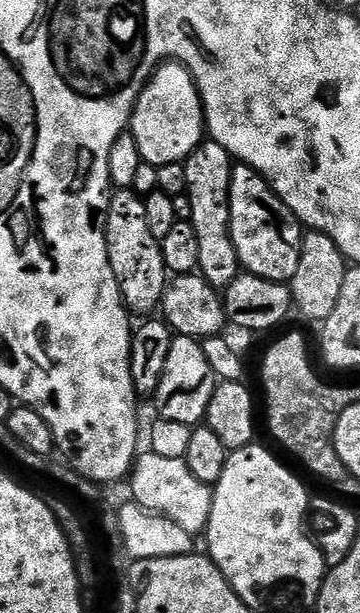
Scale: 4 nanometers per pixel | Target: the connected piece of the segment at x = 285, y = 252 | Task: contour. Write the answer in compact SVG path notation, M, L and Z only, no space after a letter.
M237 163L231 175L231 235L235 251L246 273L254 273L263 279L292 282L295 270L299 268L303 226L287 203L269 186L265 176L256 173L250 165Z

